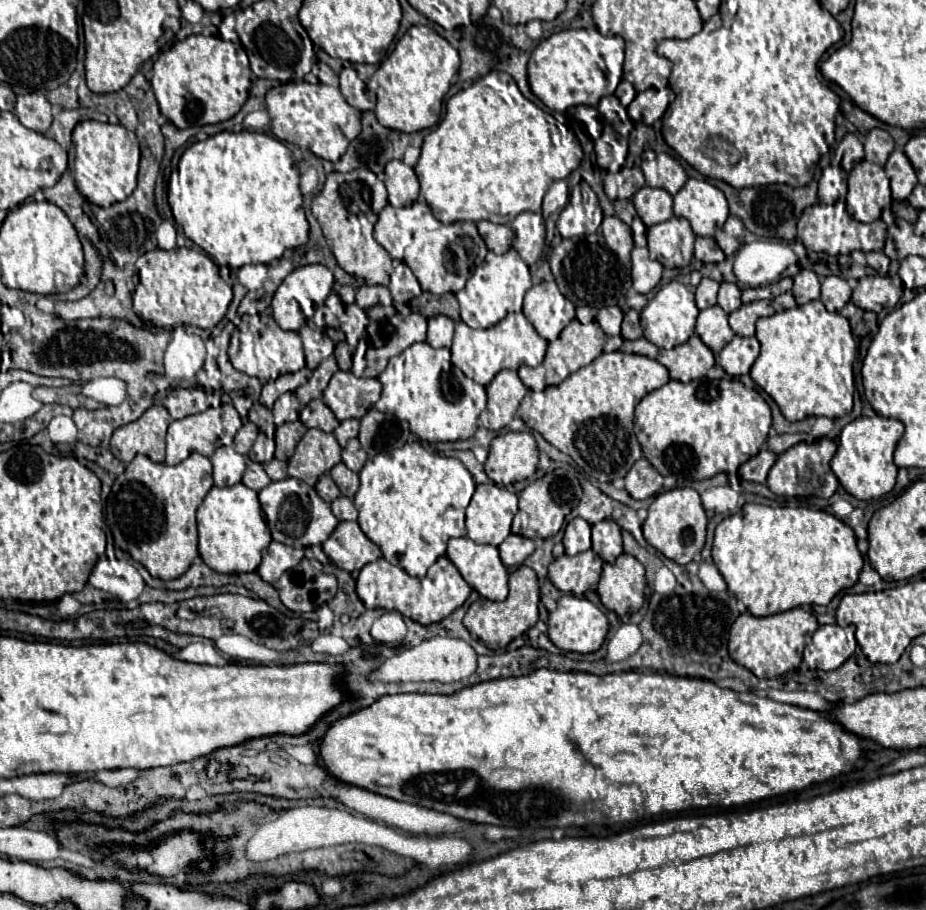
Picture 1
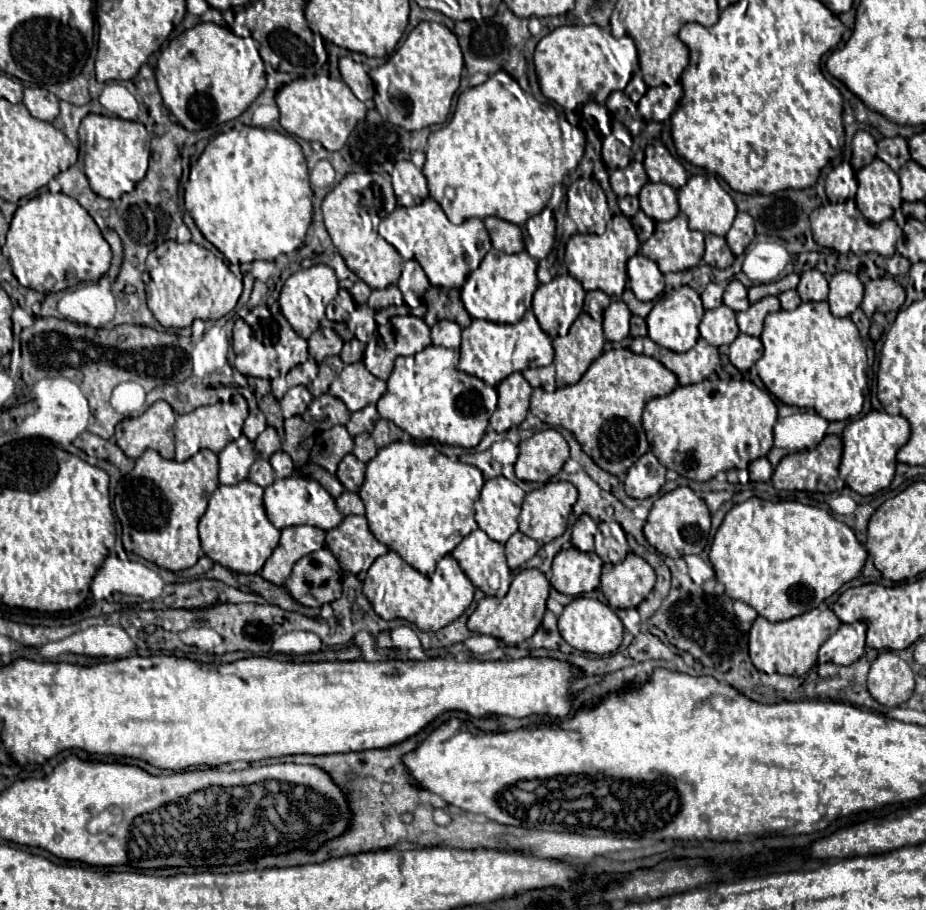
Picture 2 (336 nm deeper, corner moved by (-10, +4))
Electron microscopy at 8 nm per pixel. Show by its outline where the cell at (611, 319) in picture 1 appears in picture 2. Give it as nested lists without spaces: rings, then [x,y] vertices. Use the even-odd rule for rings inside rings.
[[[612,301],[604,311],[604,337],[608,341],[622,341],[630,329],[630,309],[622,301]]]

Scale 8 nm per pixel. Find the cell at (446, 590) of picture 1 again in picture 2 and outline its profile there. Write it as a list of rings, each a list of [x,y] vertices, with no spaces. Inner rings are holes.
[[[388,551],[368,569],[364,579],[364,595],[372,603],[374,611],[386,621],[406,619],[420,631],[438,631],[468,609],[470,601],[474,599],[474,585],[452,555],[440,559],[436,571],[426,577],[410,567],[396,551]]]

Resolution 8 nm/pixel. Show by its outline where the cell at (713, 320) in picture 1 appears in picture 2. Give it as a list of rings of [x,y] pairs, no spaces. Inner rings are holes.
[[[726,305],[706,311],[698,329],[700,335],[714,347],[730,345],[740,333],[736,325],[736,313]]]

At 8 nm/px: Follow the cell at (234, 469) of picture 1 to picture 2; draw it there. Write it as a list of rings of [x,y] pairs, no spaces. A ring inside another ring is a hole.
[[[240,437],[228,443],[220,453],[220,483],[222,485],[236,485],[248,477],[248,469],[256,461],[256,451],[248,437]]]

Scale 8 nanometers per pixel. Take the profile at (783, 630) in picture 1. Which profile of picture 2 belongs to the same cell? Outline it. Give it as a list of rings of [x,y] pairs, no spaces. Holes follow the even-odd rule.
[[[824,603],[804,615],[778,623],[770,623],[764,617],[758,617],[750,629],[750,659],[754,667],[764,673],[782,673],[782,675],[798,675],[798,677],[806,675],[816,663],[820,645],[832,633],[836,633],[840,625],[842,625],[840,619]]]

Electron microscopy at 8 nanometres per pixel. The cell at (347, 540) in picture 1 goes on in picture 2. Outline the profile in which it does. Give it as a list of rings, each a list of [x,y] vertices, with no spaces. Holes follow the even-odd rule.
[[[348,515],[336,529],[326,531],[326,547],[336,555],[340,567],[354,575],[366,571],[376,557],[388,553],[388,547],[370,533],[366,517],[358,515]]]

